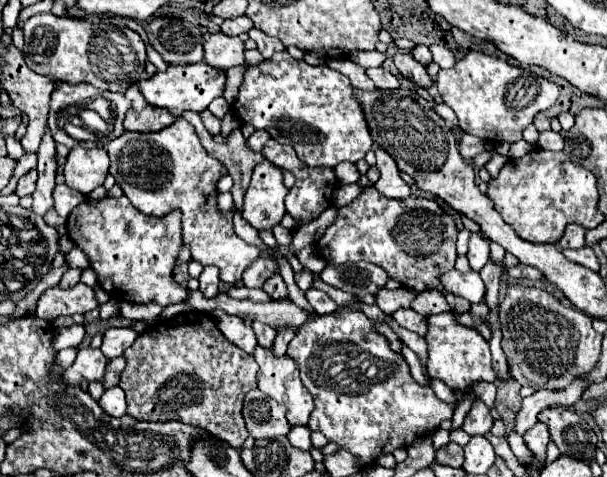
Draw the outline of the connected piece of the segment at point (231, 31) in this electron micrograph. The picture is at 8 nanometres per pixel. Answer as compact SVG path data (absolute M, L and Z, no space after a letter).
M238 16L238 18L224 20L222 32L228 34L228 36L240 36L240 34L246 34L252 26L254 26L254 24L252 24L252 20L250 20L248 16Z

